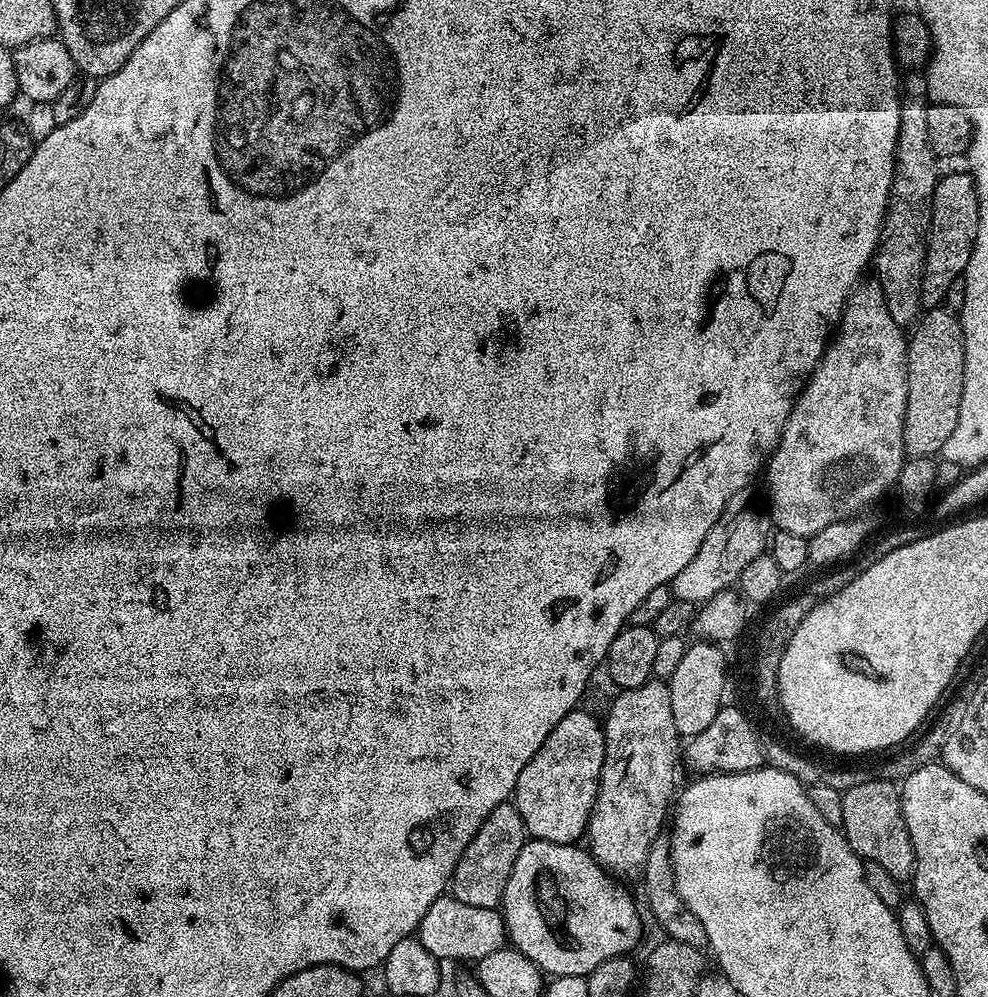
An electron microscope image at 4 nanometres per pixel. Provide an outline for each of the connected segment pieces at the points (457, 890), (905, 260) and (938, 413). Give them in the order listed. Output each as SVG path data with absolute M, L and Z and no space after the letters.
M515 803L499 804L490 814L490 818L482 822L478 834L472 836L470 846L466 846L450 881L451 895L458 902L466 902L466 906L499 909L506 882L510 882L510 874L514 870L514 858L518 858L518 850L522 850L525 843L526 829Z
M907 74L901 83L900 124L898 146L896 147L896 169L892 179L892 189L888 199L888 213L884 216L884 229L880 235L880 247L876 249L874 257L874 272L878 277L880 288L886 298L886 310L890 310L890 318L902 326L912 326L917 323L922 312L920 295L922 294L922 278L926 266L928 253L928 237L932 231L932 199L936 184L942 175L941 169L936 169L938 153L930 138L928 124L928 94L927 77L923 74Z
M944 306L929 308L911 329L908 340L908 401L904 419L904 450L909 457L932 458L943 453L946 438L950 438L950 434L954 434L954 426L958 426L963 385L964 335L960 317Z

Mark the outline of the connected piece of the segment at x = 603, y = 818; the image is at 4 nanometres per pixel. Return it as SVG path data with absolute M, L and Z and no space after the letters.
M653 678L637 688L620 690L603 717L602 727L604 761L600 771L600 788L596 792L592 816L588 819L586 847L613 877L624 882L639 881L652 844L665 831L666 821L670 816L668 803L671 800L673 803L678 792L676 767L681 767L682 764L682 737L674 726L674 710L670 710L670 690L667 683L663 679L660 681L659 678Z

